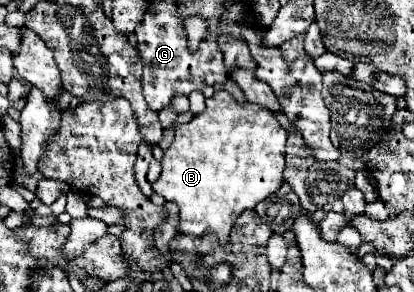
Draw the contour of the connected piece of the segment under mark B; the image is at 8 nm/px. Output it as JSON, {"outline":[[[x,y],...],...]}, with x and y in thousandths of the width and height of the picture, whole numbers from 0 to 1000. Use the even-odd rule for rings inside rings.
{"outline":[[[529,308],[500,336],[500,370],[486,390],[471,390],[466,411],[428,432],[418,493],[399,514],[389,548],[394,589],[370,630],[370,658],[432,705],[432,801],[490,808],[495,795],[514,795],[543,815],[553,808],[553,788],[587,719],[611,719],[621,692],[640,685],[679,637],[688,568],[688,479],[693,452],[664,411],[655,377],[601,349],[577,356],[553,315]]]}

